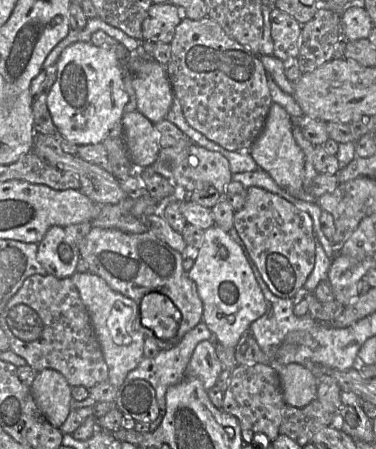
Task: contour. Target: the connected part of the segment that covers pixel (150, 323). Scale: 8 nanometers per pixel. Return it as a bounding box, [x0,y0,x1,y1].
[138,293,182,339]

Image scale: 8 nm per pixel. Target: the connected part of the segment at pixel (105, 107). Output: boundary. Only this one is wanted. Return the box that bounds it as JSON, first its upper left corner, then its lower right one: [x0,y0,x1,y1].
[47,42,130,146]

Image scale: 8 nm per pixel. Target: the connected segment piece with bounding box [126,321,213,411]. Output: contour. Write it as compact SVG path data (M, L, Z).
M201 321L174 347L161 349L153 358L143 357L137 367L127 374L126 379L143 379L149 382L155 390L160 411L164 411L167 389L184 379L187 365L197 344L212 339L212 332Z

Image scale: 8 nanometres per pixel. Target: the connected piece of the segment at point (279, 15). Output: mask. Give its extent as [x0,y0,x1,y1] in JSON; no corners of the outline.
[270,7,302,62]

